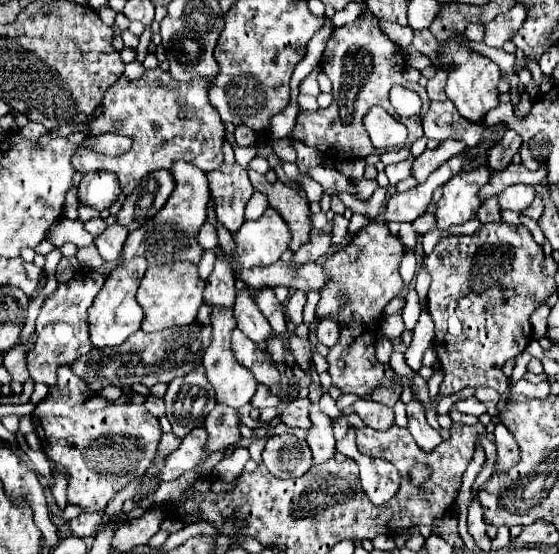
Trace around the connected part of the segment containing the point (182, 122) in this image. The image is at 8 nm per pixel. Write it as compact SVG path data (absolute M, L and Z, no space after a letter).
M160 68L146 70L136 82L120 76L114 86L110 86L100 102L102 114L92 118L90 130L92 134L102 132L118 132L134 138L134 148L116 158L108 158L104 154L92 154L88 148L80 148L72 166L80 174L92 170L108 170L114 172L120 180L122 192L130 194L140 178L158 168L170 168L176 160L190 162L204 172L222 166L222 140L224 140L224 124L214 112L214 106L208 100L208 84L202 80L202 86L188 86L184 82L172 80L172 76Z

